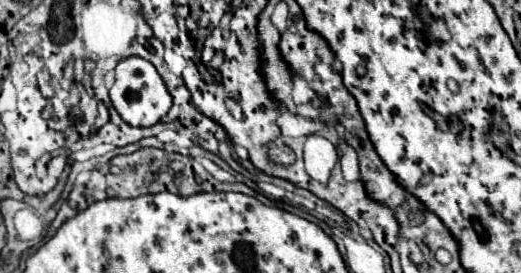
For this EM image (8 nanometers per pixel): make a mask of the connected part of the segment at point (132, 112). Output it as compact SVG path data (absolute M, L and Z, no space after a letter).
M126 57L116 65L116 81L110 87L110 99L120 117L134 127L150 127L158 123L172 107L172 97L156 67L142 57Z

